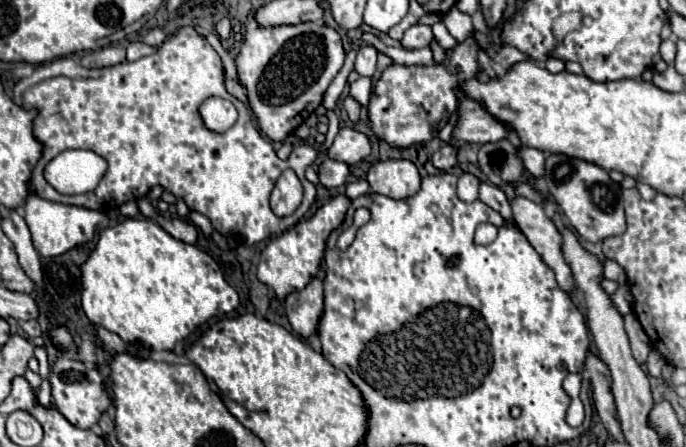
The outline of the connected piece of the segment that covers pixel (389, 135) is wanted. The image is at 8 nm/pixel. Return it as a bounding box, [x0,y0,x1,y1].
[368,38,478,150]

